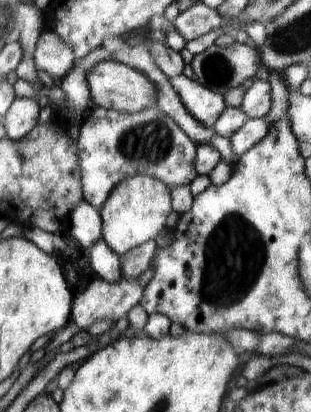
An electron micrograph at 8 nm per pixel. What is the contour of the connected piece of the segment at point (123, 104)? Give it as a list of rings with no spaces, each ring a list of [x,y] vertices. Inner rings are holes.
[[[105,59],[92,66],[90,72],[86,74],[86,84],[90,90],[90,99],[97,107],[136,114],[159,104],[159,90],[143,71],[115,60]]]

